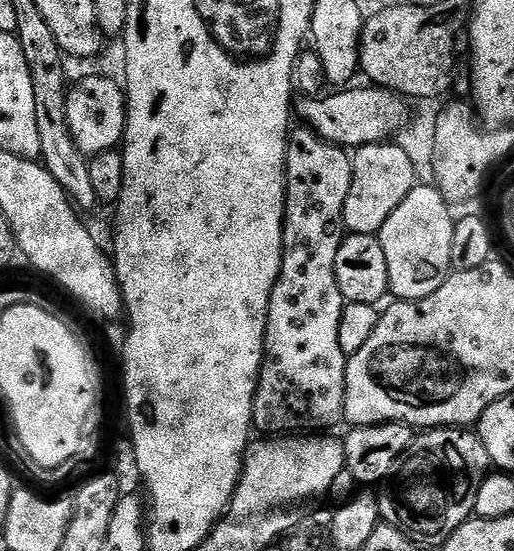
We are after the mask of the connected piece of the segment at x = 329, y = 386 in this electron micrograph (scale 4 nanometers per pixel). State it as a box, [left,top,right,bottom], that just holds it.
[253,126,353,436]

